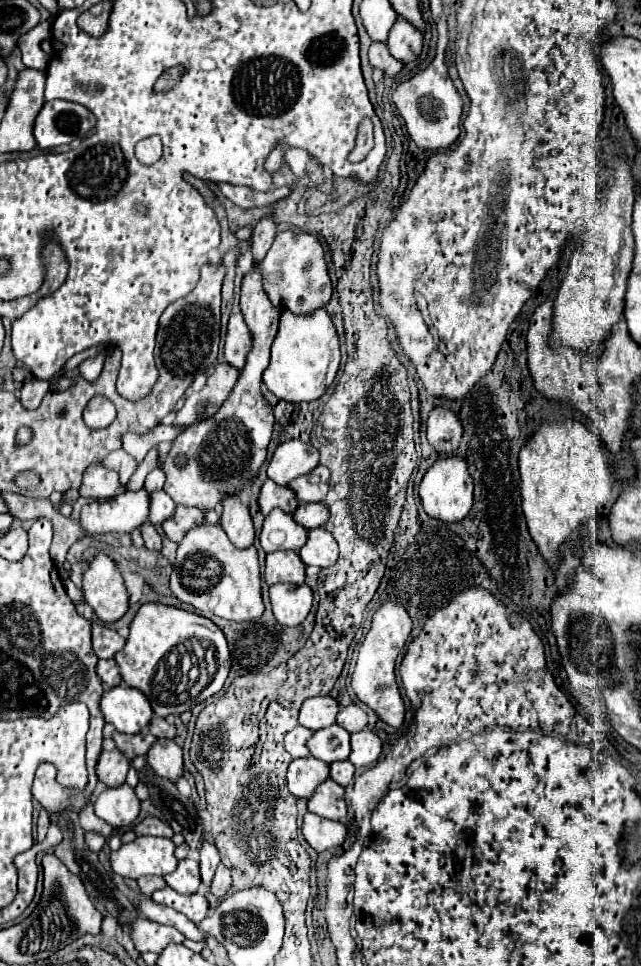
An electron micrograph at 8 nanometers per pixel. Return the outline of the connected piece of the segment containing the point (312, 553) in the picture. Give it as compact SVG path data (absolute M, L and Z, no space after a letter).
M323 527L307 533L307 543L301 547L299 557L305 565L331 567L339 557L339 547L333 535L329 535Z

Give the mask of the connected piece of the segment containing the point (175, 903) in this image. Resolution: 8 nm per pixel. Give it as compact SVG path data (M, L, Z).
M165 887L165 889L157 891L157 893L153 893L151 899L157 901L157 903L167 905L167 907L179 911L179 913L183 913L183 915L189 917L193 923L203 921L205 915L207 915L207 909L209 909L209 903L207 903L207 899L205 899L203 895L199 895L199 893L181 895L181 893L177 893L177 891L173 891L171 887Z

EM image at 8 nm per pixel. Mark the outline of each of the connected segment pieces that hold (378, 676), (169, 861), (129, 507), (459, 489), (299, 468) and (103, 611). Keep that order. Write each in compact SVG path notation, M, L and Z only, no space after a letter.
M399 603L381 605L373 615L373 623L365 641L361 643L355 671L351 677L351 687L357 699L365 703L369 709L373 709L377 717L391 727L399 727L405 717L405 705L395 681L395 663L401 651L407 647L409 635L411 635L411 617L407 615L407 611L401 609Z
M137 837L131 843L121 845L117 851L111 851L113 873L139 879L143 875L167 875L177 867L173 857L175 845L165 837Z
M127 491L111 501L89 501L81 509L83 529L93 533L129 533L149 517L149 493Z
M441 457L425 473L419 485L419 497L425 513L443 523L457 523L467 517L473 507L473 479L467 471L467 461L463 457Z
M293 439L281 443L275 449L267 465L267 477L277 485L287 485L291 479L311 473L317 465L319 465L317 449L311 447L309 443Z
M99 553L89 563L83 573L83 595L103 623L113 623L125 615L129 593L109 555Z

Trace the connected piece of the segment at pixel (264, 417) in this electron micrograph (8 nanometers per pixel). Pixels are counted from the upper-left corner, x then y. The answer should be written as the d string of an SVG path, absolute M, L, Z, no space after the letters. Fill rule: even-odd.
M253 265L253 269L243 277L241 313L253 335L253 349L247 355L247 363L237 379L237 385L233 387L225 405L213 417L187 427L173 441L169 457L165 457L165 461L159 461L159 467L167 475L165 493L175 503L185 507L217 507L223 493L241 491L243 483L251 481L257 475L259 467L265 463L267 457L267 445L273 433L273 411L263 399L259 385L265 365L269 365L269 347L275 339L281 311L273 309L273 303L263 289L259 265ZM177 455L187 457L187 467L175 467L173 459Z

